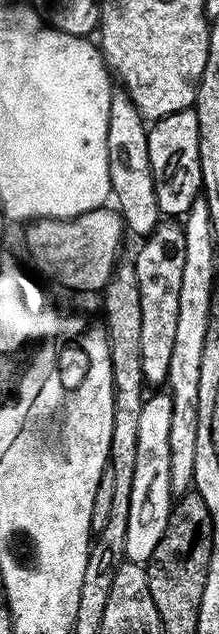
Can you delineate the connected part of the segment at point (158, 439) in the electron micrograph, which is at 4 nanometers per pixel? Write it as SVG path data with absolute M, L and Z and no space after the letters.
M153 393L146 398L143 414L139 417L139 450L135 461L135 481L131 481L131 513L127 517L125 558L128 562L148 564L151 553L155 553L155 545L159 545L159 537L163 537L167 529L174 502L175 496L171 489L171 397L168 393Z

